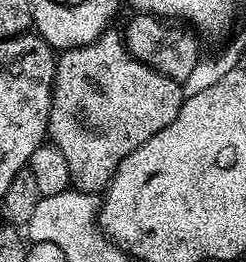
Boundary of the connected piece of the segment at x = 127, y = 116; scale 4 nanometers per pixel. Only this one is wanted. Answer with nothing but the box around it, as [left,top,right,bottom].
[47,30,187,194]

